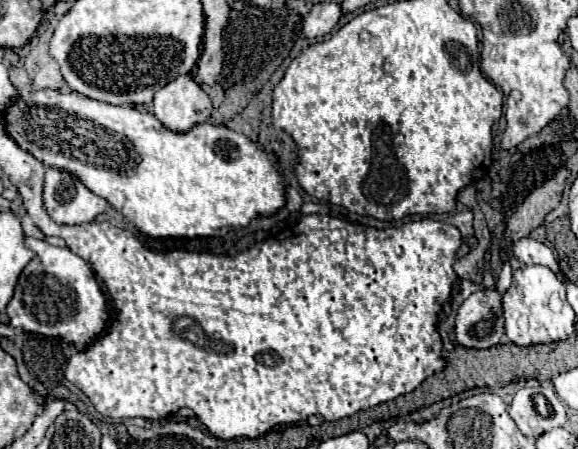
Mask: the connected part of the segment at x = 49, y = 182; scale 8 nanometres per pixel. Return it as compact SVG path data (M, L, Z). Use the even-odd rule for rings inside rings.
M59 170L45 172L43 208L55 224L93 222L107 206L105 198L89 192L71 174L61 174Z

